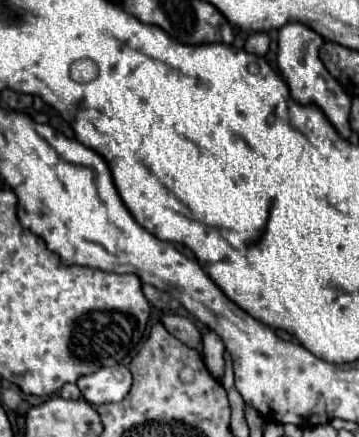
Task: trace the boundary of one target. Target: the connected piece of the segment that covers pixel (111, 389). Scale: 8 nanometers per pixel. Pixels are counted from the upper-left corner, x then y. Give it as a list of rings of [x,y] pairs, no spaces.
[[[116,365],[108,369],[98,369],[92,375],[80,377],[76,385],[82,397],[92,405],[114,403],[114,401],[122,401],[128,395],[132,385],[132,375],[128,367]]]

